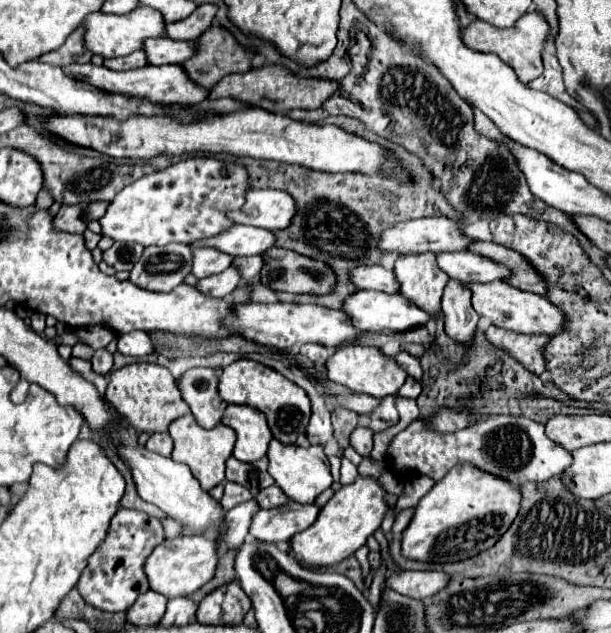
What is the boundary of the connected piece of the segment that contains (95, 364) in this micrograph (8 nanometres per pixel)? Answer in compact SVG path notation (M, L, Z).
M97 349L91 359L91 369L99 375L109 375L113 367L113 355L107 349Z

